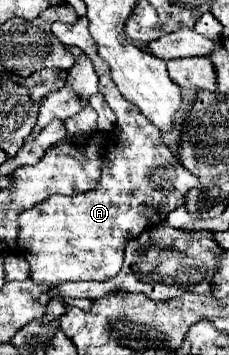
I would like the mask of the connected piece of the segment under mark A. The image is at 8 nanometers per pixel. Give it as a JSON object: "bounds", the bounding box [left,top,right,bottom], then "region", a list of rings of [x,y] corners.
{"bounds":[18,18,196,284],"region":[[[78,18],[74,24],[56,22],[52,26],[52,32],[58,36],[58,40],[64,46],[76,46],[84,54],[90,56],[94,70],[100,78],[100,92],[104,94],[106,102],[110,104],[112,112],[116,114],[116,140],[108,144],[106,156],[104,156],[104,172],[100,178],[100,184],[96,190],[80,194],[80,196],[50,196],[44,204],[38,204],[32,210],[24,210],[18,218],[20,230],[18,230],[18,250],[30,264],[30,274],[36,284],[60,284],[60,282],[78,282],[78,280],[110,280],[116,276],[122,268],[124,248],[128,240],[140,236],[140,232],[160,224],[166,220],[166,216],[184,204],[186,192],[196,186],[196,176],[190,174],[186,168],[182,168],[180,160],[172,150],[164,144],[160,130],[142,114],[134,104],[128,104],[124,96],[120,96],[116,84],[110,78],[108,64],[98,56],[96,42],[92,40],[88,32],[88,18]]]}

